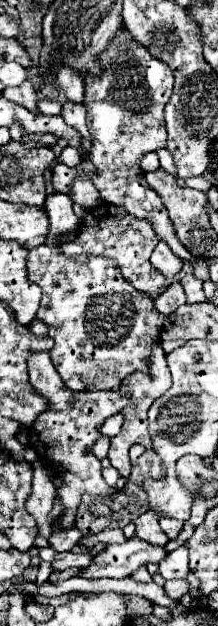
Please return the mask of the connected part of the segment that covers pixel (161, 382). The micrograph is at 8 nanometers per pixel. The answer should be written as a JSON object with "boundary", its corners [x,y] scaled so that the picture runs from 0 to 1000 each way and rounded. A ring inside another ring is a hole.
{"boundary":[[[706,546],[706,562],[688,562],[688,575],[679,575],[679,594],[615,594],[615,597],[596,597],[596,601],[578,601],[578,607],[550,617],[560,633],[587,633],[587,645],[560,655],[560,665],[569,665],[560,687],[505,706],[495,735],[505,735],[505,744],[523,744],[569,767],[587,767],[587,760],[596,760],[596,728],[587,728],[596,712],[651,709],[661,716],[697,716],[697,703],[688,703],[688,693],[679,693],[670,661],[679,661],[679,652],[697,649],[697,642],[743,626],[761,626],[780,620],[780,613],[789,613],[789,607],[780,607],[780,591],[761,585],[761,562],[743,559],[743,553],[725,546]]]}

